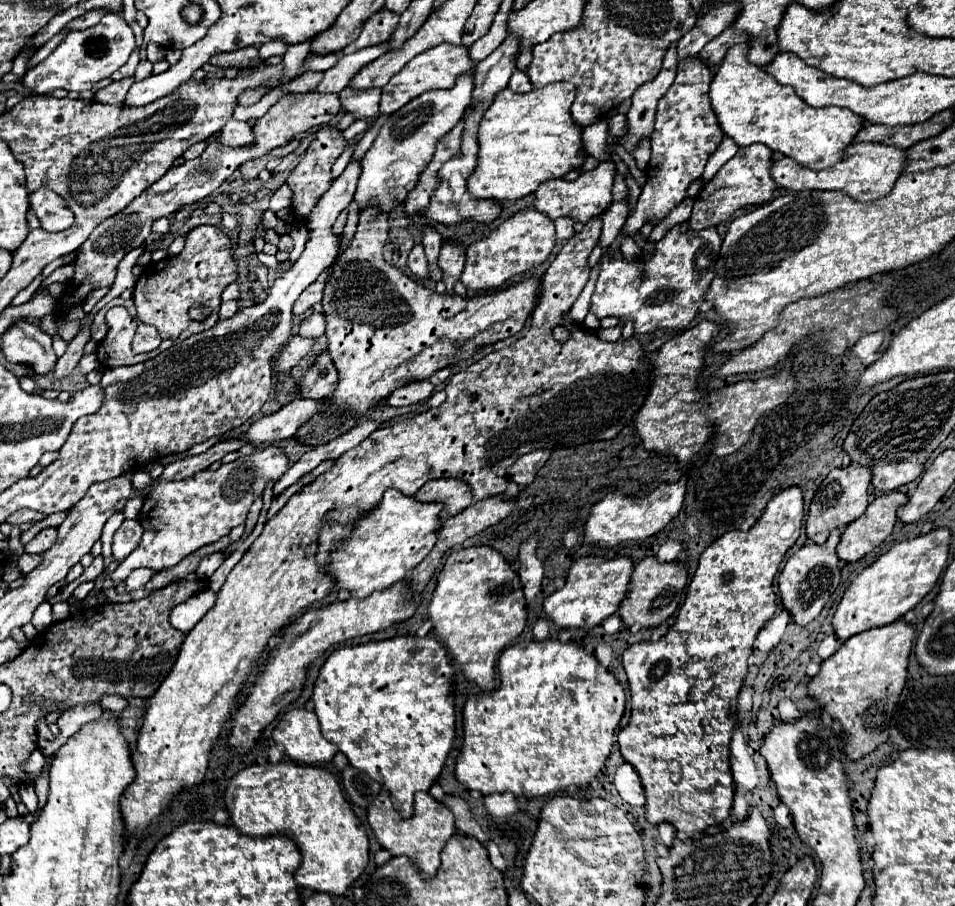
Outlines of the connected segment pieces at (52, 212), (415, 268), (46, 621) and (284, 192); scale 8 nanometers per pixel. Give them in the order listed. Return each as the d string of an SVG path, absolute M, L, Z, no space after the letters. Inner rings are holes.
M42 187L34 193L30 193L28 201L30 201L30 209L38 217L42 229L46 229L50 233L58 233L58 231L72 227L72 223L74 223L72 211L68 209L66 201L52 189Z
M420 243L414 245L414 249L410 251L410 255L408 255L408 267L410 267L410 271L412 271L418 279L422 279L422 281L430 279L428 261L426 261L426 255L424 255L424 247L422 247Z
M42 601L42 603L36 607L32 625L34 625L40 633L52 625L52 605L48 603L48 601Z
M282 185L272 197L270 197L270 211L280 211L280 209L284 209L284 207L288 207L288 201L290 201L290 189L288 189L288 185Z

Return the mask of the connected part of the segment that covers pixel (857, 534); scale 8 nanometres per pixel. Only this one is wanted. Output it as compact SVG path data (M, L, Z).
M892 491L876 497L862 517L852 521L838 543L838 557L844 561L858 561L876 549L894 529L898 507L908 503L908 495Z

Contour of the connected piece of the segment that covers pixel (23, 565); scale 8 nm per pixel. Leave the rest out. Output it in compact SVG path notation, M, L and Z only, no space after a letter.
M22 553L20 557L18 557L18 563L16 563L16 567L18 567L18 571L20 573L30 573L32 569L36 569L40 563L42 563L42 553L38 553L38 555L28 555L28 553Z

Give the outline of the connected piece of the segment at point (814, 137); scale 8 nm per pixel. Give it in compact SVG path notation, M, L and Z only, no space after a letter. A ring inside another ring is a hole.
M744 43L730 47L718 65L710 83L710 99L720 129L740 147L762 143L772 151L798 161L802 167L816 171L832 167L836 161L840 161L840 157L844 157L844 149L848 143L852 143L852 137L862 125L862 119L848 109L814 109L806 105L790 85L778 85L776 79L770 77L762 67L748 63L744 57Z

